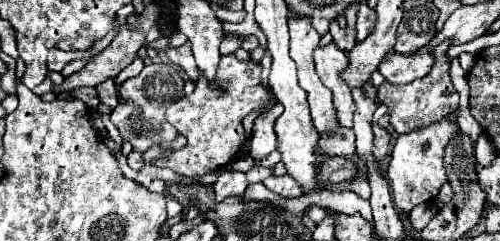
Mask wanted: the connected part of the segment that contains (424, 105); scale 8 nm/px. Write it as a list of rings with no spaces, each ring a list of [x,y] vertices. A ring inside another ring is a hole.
[[[441,42],[433,50],[435,52],[435,64],[425,78],[413,80],[411,84],[403,84],[403,86],[395,86],[389,82],[383,82],[379,86],[379,100],[389,106],[391,126],[395,128],[397,134],[407,134],[407,132],[417,130],[417,128],[427,128],[427,126],[443,120],[447,114],[451,114],[459,106],[459,92],[451,84],[449,58],[445,56],[449,46],[451,46],[451,42]]]

